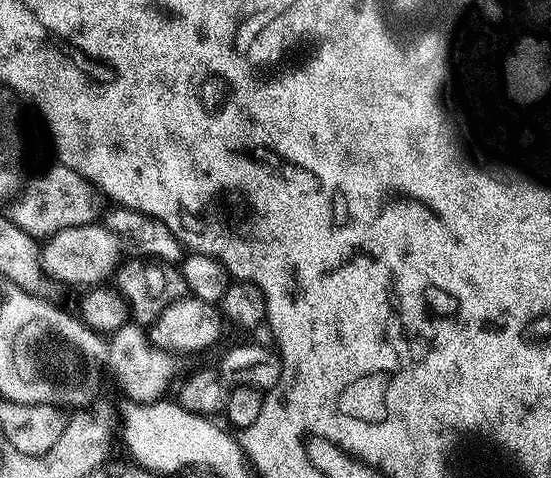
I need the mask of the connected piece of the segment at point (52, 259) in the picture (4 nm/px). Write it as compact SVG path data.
M98 222L65 229L64 232L55 234L44 243L40 258L43 271L50 279L93 288L106 283L118 271L123 262L121 250L122 239L104 223Z

